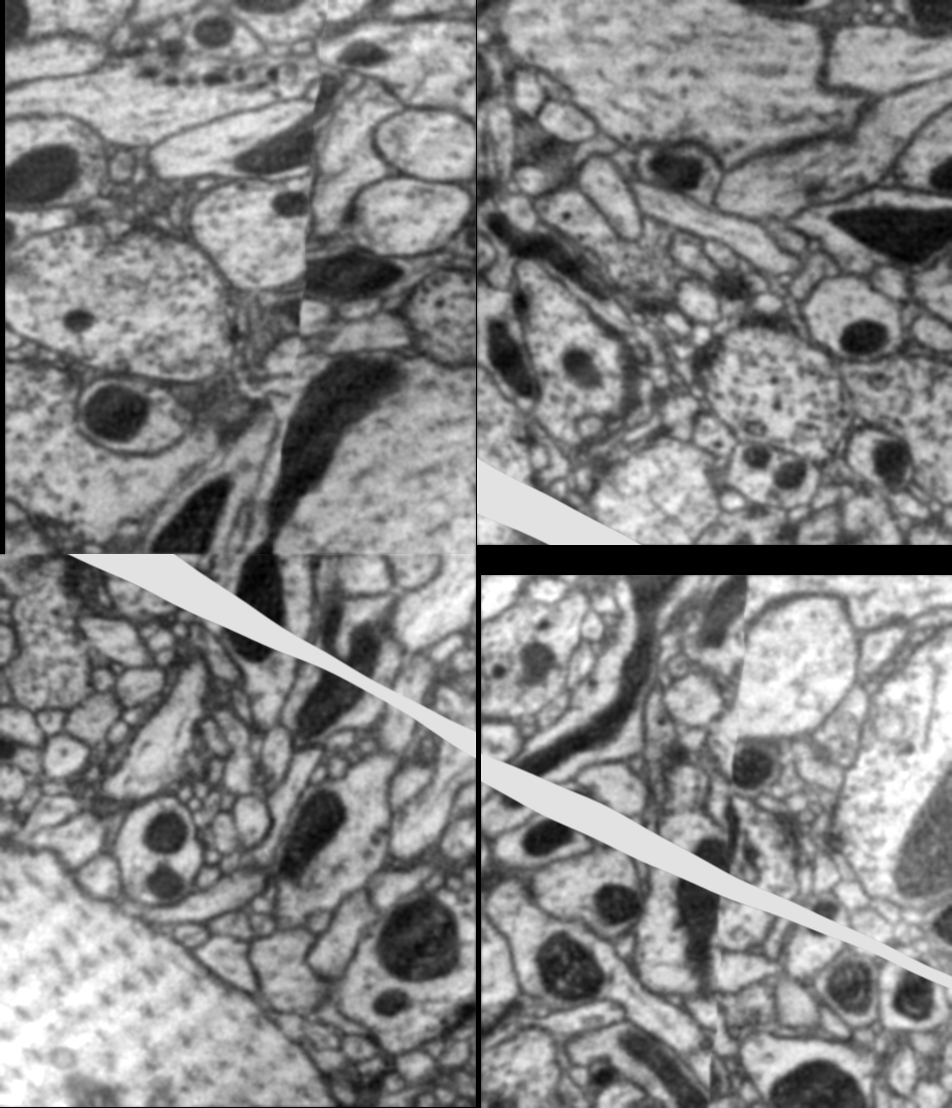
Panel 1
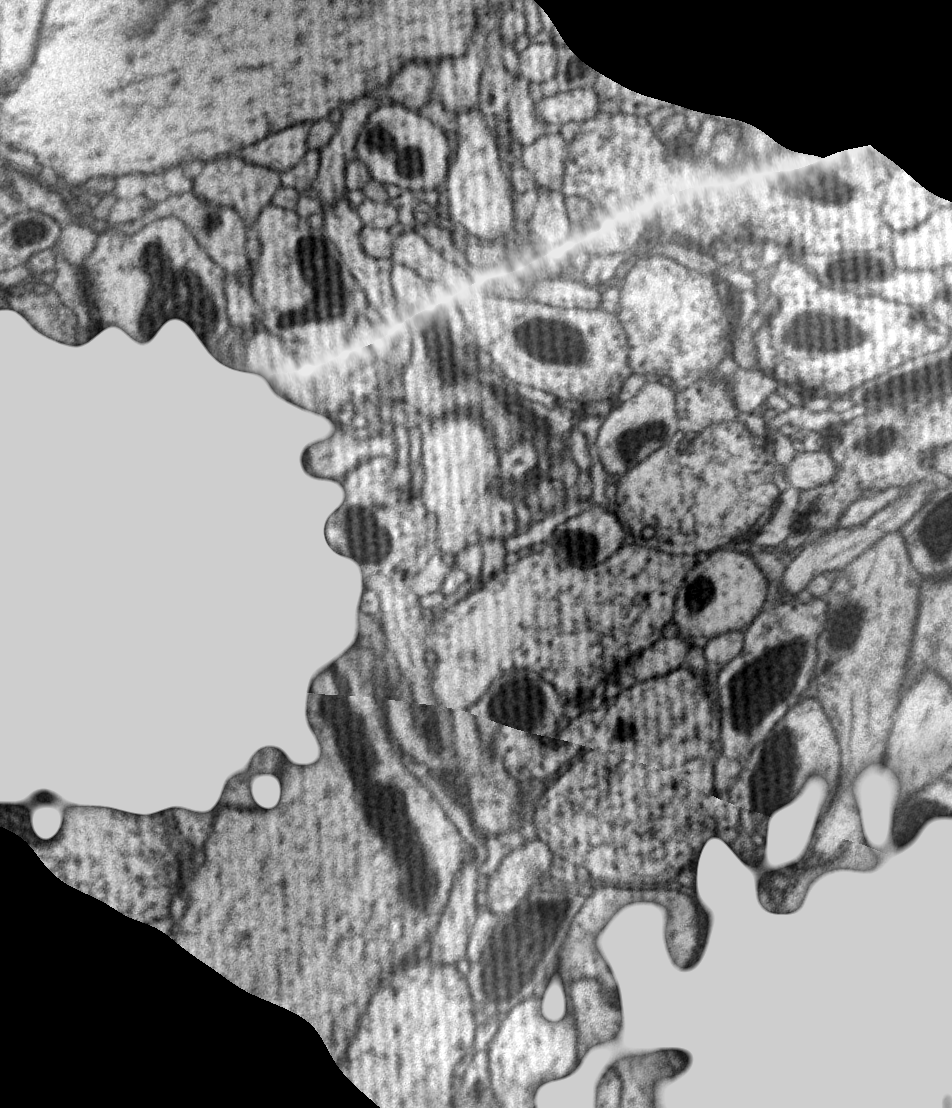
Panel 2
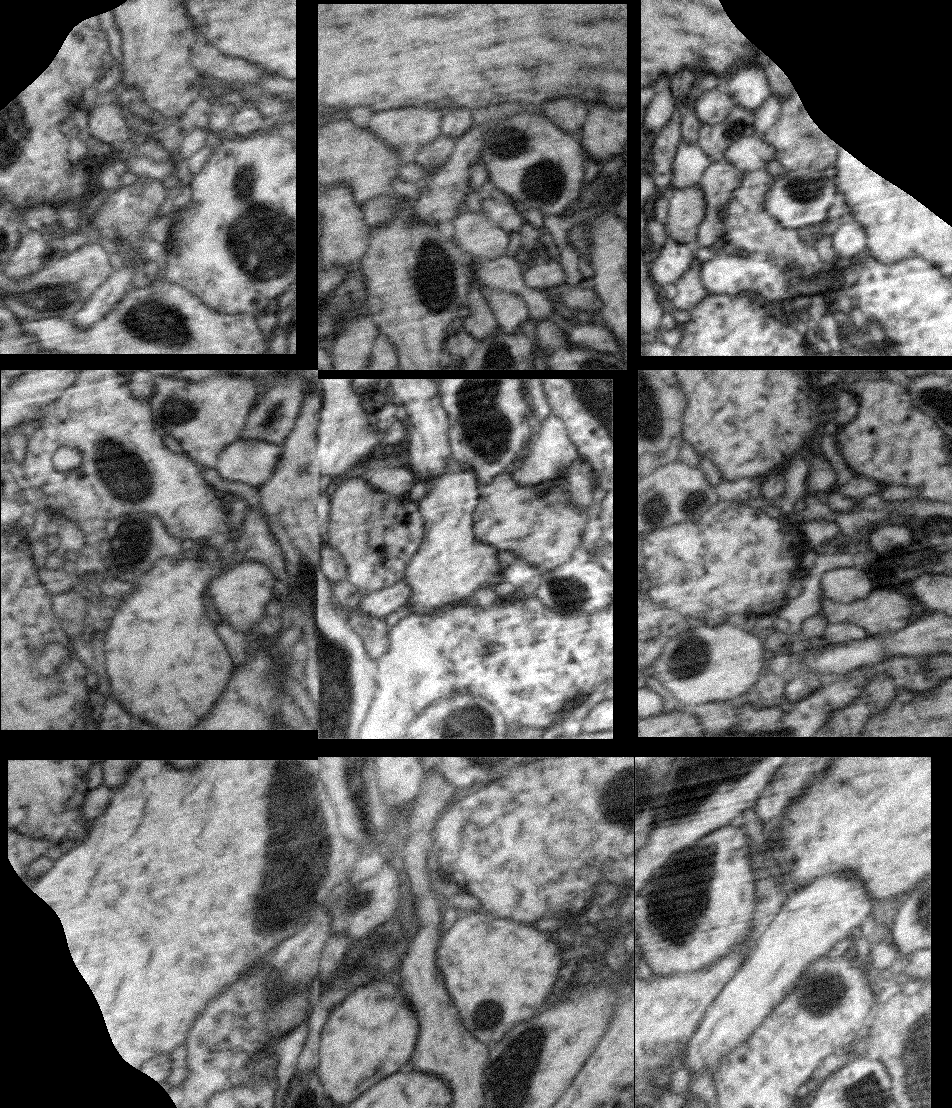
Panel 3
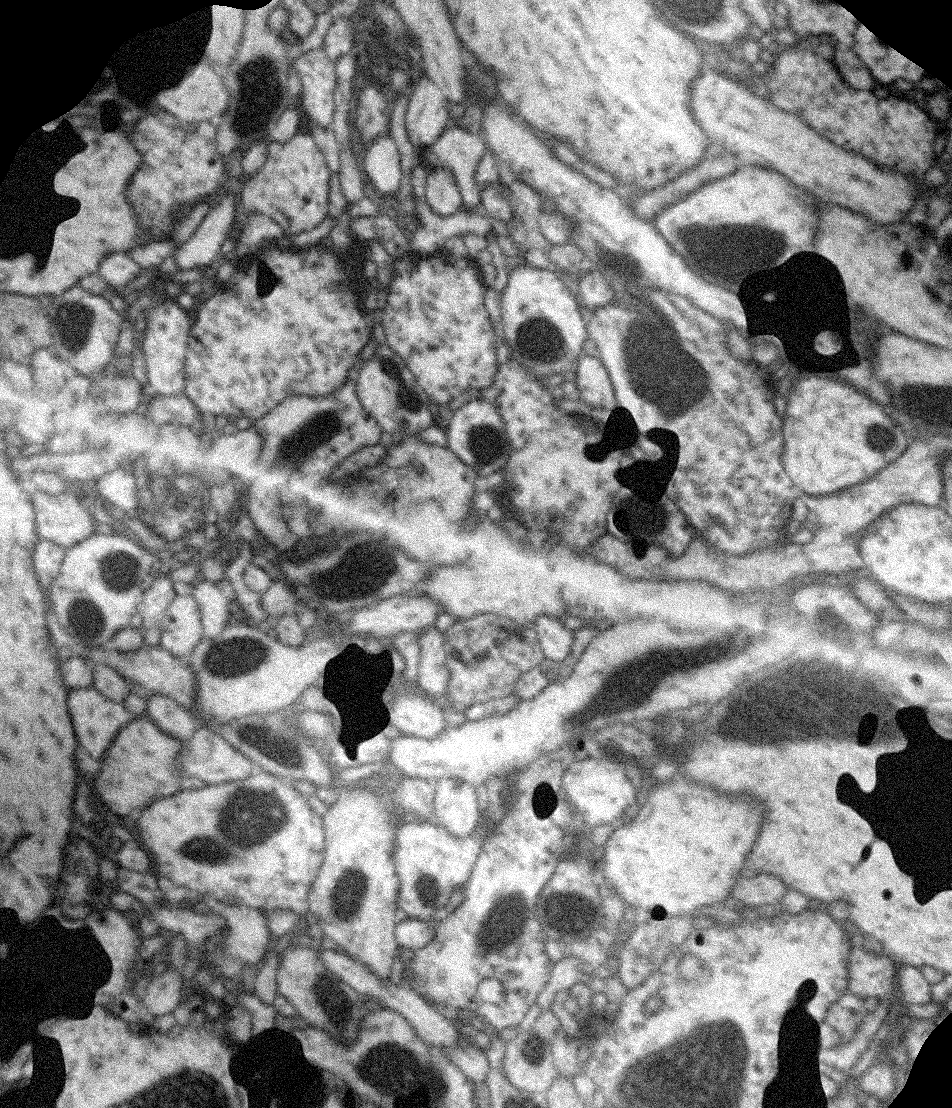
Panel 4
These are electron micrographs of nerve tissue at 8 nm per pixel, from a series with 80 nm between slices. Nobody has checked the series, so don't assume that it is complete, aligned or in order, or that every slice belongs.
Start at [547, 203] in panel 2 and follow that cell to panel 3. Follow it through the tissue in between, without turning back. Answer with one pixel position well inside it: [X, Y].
[668, 266]

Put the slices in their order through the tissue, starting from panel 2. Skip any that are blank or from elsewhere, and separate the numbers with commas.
2, 1, 3, 4

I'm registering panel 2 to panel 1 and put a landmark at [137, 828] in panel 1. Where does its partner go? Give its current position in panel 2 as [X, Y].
[433, 147]

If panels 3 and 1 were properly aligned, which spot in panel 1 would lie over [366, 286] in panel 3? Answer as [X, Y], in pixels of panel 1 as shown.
[374, 858]

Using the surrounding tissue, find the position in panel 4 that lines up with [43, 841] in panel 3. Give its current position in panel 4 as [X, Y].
[845, 953]

